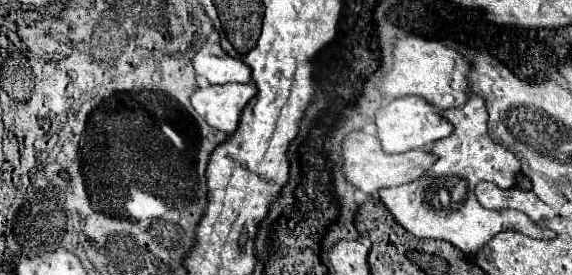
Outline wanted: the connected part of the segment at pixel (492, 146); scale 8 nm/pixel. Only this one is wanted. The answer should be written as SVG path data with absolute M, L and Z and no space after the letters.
M471 94L465 102L463 108L451 108L451 110L443 110L441 112L443 118L449 120L449 124L453 126L453 134L447 138L441 138L437 142L433 142L431 146L431 154L437 158L435 164L425 172L425 176L421 176L419 180L411 182L411 184L403 184L403 186L393 186L393 188L381 188L379 196L381 202L385 204L385 208L393 214L393 218L407 228L407 232L411 232L417 238L439 238L439 240L447 240L451 242L455 248L459 248L465 254L475 254L485 242L489 242L495 234L503 232L503 230L517 230L525 236L531 238L553 238L553 232L549 228L539 228L535 226L527 214L519 212L519 210L487 210L483 208L473 190L477 186L477 182L487 180L497 184L499 188L511 188L515 182L515 174L521 170L519 160L501 144L493 142L487 134L487 108L485 108L485 100L477 94Z

